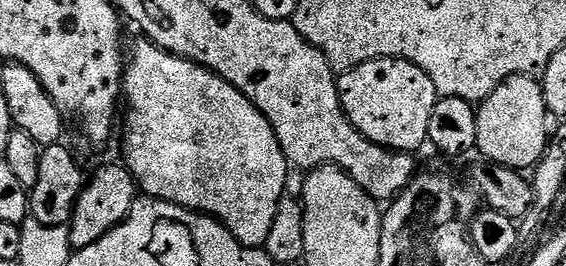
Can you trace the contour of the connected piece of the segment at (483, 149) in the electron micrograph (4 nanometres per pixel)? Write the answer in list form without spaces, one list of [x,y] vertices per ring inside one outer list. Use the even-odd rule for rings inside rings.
[[[510,76],[488,98],[481,101],[476,108],[478,121],[476,122],[476,152],[483,161],[498,164],[501,168],[516,168],[530,170],[537,165],[546,153],[548,147],[548,128],[546,132],[546,120],[548,113],[541,83],[534,76]]]

